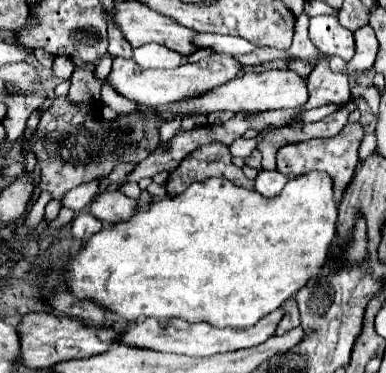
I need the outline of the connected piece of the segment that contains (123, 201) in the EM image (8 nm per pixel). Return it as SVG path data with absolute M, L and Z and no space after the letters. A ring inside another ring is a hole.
M104 192L100 194L92 204L90 204L92 214L102 220L104 224L112 226L118 224L120 220L130 220L134 212L138 212L138 202L124 196L122 192Z

